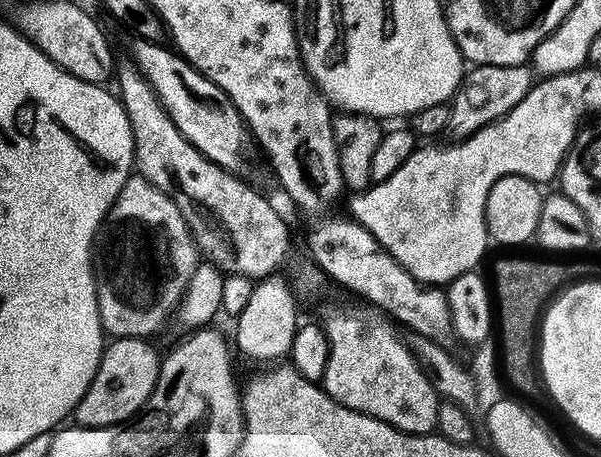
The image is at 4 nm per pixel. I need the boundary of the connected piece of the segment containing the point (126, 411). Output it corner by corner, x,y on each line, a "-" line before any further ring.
117,337
101,352
95,377
71,415
79,427
115,427
132,420
144,408
157,384
161,359
152,342
141,337

